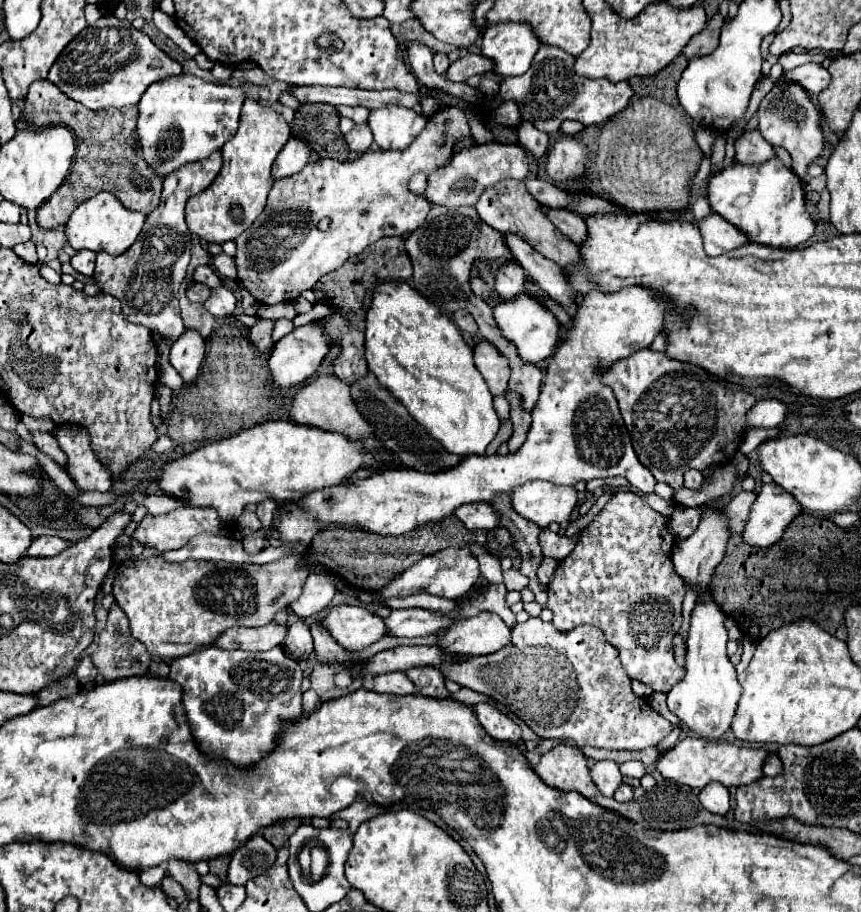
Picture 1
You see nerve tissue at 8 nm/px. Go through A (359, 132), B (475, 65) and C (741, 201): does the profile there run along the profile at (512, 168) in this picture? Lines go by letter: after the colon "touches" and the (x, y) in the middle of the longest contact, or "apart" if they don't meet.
A: apart
B: apart
C: apart

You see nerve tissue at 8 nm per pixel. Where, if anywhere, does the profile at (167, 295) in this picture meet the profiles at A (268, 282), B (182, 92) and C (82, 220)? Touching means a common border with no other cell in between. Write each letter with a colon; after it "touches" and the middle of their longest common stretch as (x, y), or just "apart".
A: apart
B: touches (192, 163)
C: touches (129, 247)

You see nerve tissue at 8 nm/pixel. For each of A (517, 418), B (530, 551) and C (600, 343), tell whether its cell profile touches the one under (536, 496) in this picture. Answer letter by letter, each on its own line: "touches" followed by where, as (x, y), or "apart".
A: apart
B: touches (522, 516)
C: touches (540, 480)

